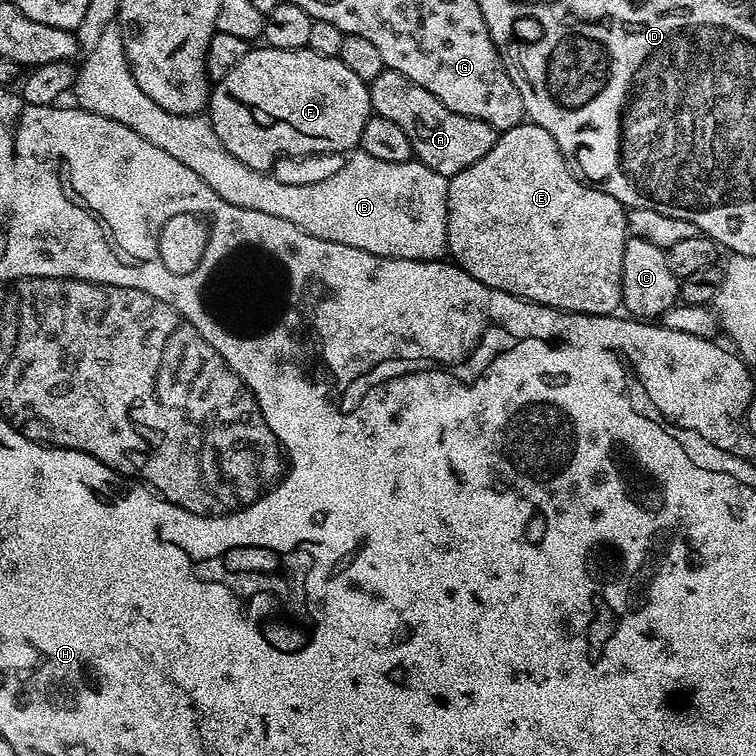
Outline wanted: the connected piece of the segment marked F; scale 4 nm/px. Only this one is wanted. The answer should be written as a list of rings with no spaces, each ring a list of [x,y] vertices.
[[[267,46],[256,47],[249,50],[246,58],[242,58],[242,62],[238,62],[238,66],[234,66],[234,70],[230,70],[230,74],[226,74],[226,78],[215,81],[214,87],[210,92],[210,99],[206,105],[207,115],[214,126],[214,134],[218,134],[222,146],[226,146],[226,150],[230,150],[230,154],[234,154],[234,158],[238,158],[238,162],[246,162],[246,166],[250,166],[259,172],[268,172],[271,169],[271,164],[279,156],[312,156],[315,152],[344,152],[343,154],[348,154],[353,150],[359,149],[362,130],[369,118],[374,114],[372,103],[370,102],[370,94],[368,93],[368,84],[365,80],[358,78],[358,74],[353,74],[346,67],[346,62],[342,62],[339,56],[314,54],[314,50],[309,48],[278,50]]]

